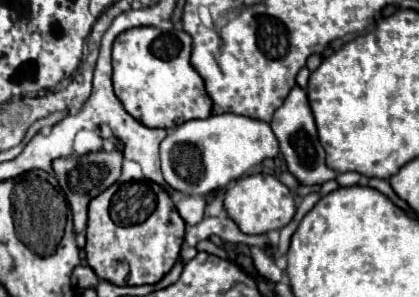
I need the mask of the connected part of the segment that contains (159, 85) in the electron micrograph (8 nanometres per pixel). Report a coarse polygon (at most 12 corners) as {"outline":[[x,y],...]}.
{"outline":[[132,28],[112,48],[124,110],[150,128],[212,114],[184,30]]}

